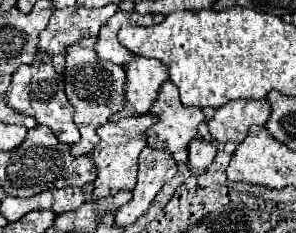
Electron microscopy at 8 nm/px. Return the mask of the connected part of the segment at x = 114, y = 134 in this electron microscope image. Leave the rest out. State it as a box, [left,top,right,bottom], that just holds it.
[90,113,158,199]

